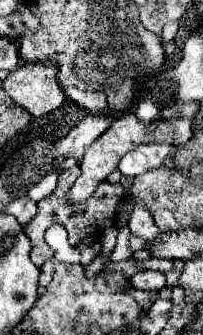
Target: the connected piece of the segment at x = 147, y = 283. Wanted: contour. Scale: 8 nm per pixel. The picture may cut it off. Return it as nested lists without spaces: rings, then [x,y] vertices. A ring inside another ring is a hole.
[[[139,270],[131,276],[131,286],[137,290],[147,290],[147,292],[157,292],[165,286],[165,274],[155,272],[155,270]]]

